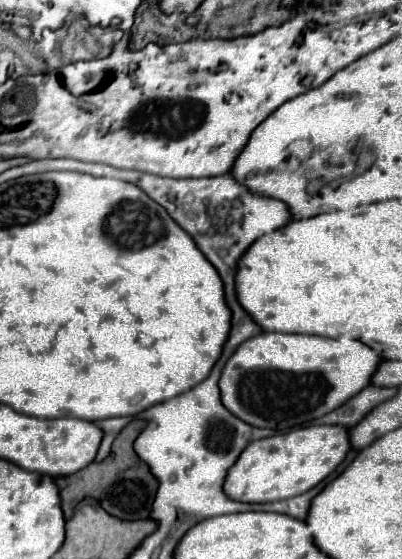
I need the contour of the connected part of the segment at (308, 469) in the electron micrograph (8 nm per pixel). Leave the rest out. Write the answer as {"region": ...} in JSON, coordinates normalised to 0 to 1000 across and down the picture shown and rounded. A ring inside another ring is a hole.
{"region":[[[838,758],[754,762],[709,776],[639,787],[609,801],[590,830],[565,844],[560,884],[595,898],[684,898],[744,887],[828,848],[868,805],[868,766]]]}

